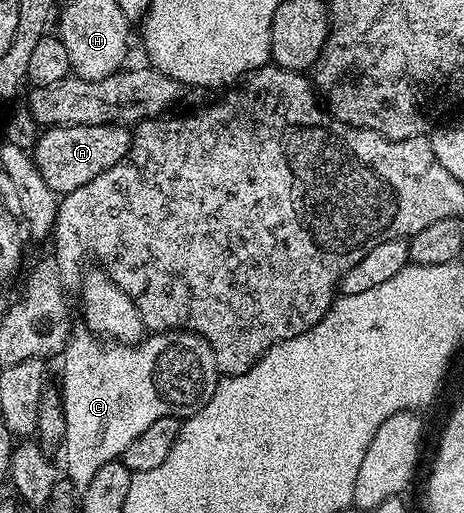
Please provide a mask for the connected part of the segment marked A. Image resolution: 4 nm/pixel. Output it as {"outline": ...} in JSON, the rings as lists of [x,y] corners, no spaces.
{"outline":[[[54,125],[46,128],[37,138],[37,144],[31,150],[33,162],[37,164],[38,171],[43,175],[47,187],[51,187],[54,193],[64,195],[83,187],[83,183],[91,183],[95,175],[107,171],[107,167],[115,167],[127,156],[133,146],[133,134],[123,125]]]}

